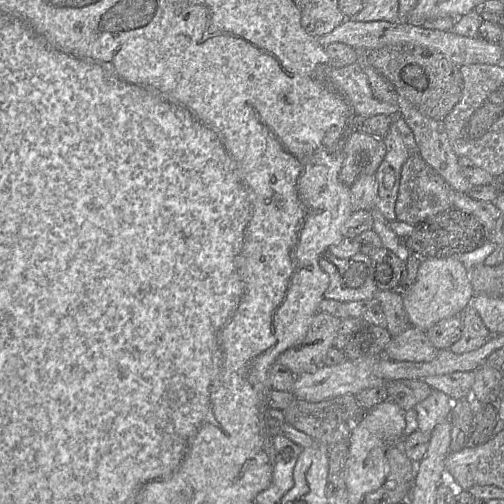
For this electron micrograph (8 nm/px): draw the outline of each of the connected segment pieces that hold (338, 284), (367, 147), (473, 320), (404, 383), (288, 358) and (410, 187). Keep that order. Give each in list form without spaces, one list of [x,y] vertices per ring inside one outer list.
[[[327,251],[319,263],[330,278],[324,298],[342,303],[368,301],[374,299],[379,291],[374,282],[371,259],[361,252],[340,259]]]
[[[353,131],[344,146],[345,160],[340,181],[350,187],[360,174],[374,175],[386,155],[383,139]]]
[[[472,303],[468,304],[459,315],[462,322],[461,336],[449,349],[455,354],[463,354],[479,349],[487,342],[491,333]]]
[[[391,380],[386,382],[388,400],[397,404],[403,411],[414,409],[432,391],[423,380]]]
[[[318,311],[304,340],[284,351],[277,362],[286,366],[295,376],[314,372],[324,366],[324,359],[338,335],[341,319]]]
[[[419,152],[411,154],[401,168],[395,202],[396,220],[416,225],[430,216],[453,207],[449,199],[449,187],[442,176],[421,157]]]

